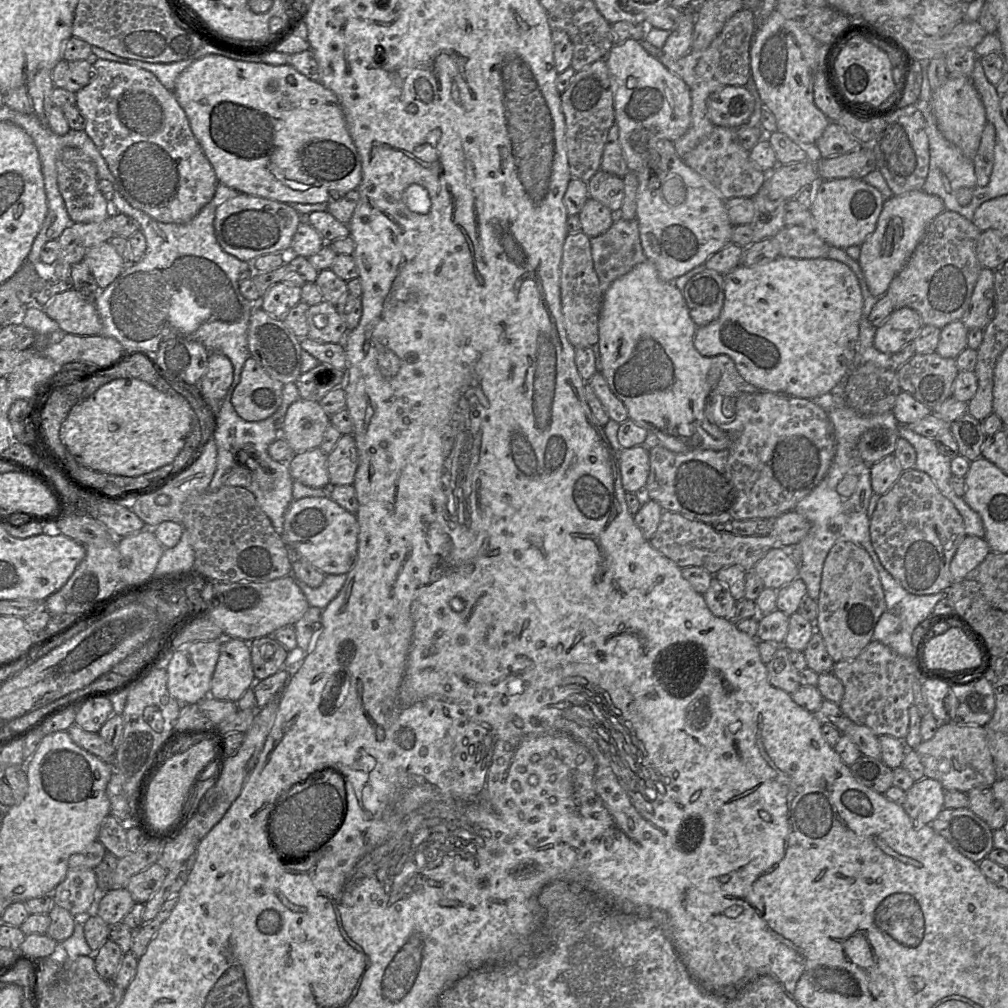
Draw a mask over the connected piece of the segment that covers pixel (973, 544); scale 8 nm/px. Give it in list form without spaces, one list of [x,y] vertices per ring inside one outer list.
[[[966,535],[950,562],[952,583],[962,580],[985,559],[990,551],[984,538]]]

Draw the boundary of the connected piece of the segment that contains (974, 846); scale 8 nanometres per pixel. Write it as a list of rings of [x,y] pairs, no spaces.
[[[944,808],[929,825],[977,864],[994,848],[994,830],[969,808]]]

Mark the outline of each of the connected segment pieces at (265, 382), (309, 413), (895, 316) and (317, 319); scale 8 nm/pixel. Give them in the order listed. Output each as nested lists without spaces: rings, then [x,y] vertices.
[[[250,356],[244,363],[232,405],[245,421],[259,422],[272,416],[282,402],[283,385]]]
[[[300,398],[289,406],[280,436],[295,453],[304,452],[320,447],[330,424],[330,416],[319,402]]]
[[[911,308],[894,309],[878,327],[874,336],[874,347],[889,355],[900,351],[911,343],[922,328],[919,313]]]
[[[325,300],[309,306],[307,322],[308,337],[320,342],[341,343],[348,332],[347,325],[335,305]]]

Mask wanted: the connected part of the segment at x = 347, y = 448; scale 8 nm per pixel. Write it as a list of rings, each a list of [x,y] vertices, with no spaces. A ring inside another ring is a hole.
[[[352,434],[342,435],[334,449],[327,454],[327,470],[331,485],[353,485],[358,467],[358,449]]]

